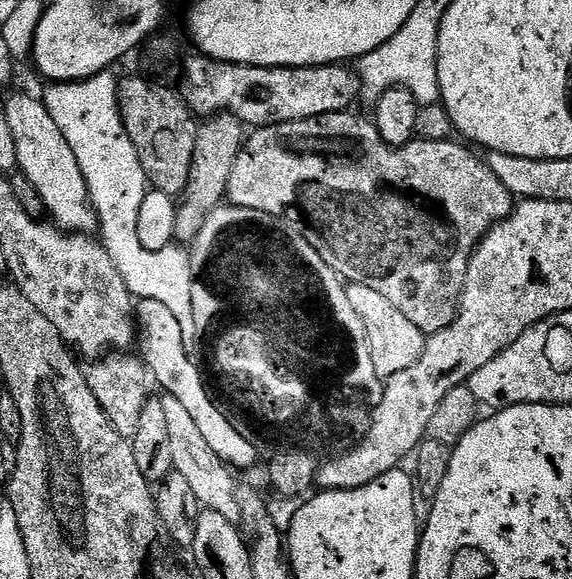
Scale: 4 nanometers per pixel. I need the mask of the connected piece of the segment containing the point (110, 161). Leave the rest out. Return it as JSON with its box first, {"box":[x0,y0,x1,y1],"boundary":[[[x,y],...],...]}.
{"box":[44,70,203,362],"boundary":[[[107,70],[99,76],[87,80],[72,80],[69,84],[51,83],[44,95],[44,103],[48,114],[60,126],[60,134],[68,138],[68,146],[72,146],[72,154],[76,154],[76,162],[80,162],[80,170],[84,174],[84,182],[88,186],[90,201],[94,203],[94,213],[98,215],[100,243],[107,254],[116,262],[116,270],[120,270],[120,278],[138,300],[152,299],[159,301],[173,313],[180,322],[184,336],[184,347],[195,362],[201,361],[203,337],[198,331],[196,314],[192,314],[192,262],[189,251],[182,246],[171,246],[165,252],[144,250],[140,242],[137,223],[140,222],[140,206],[144,206],[144,198],[148,191],[148,177],[144,166],[140,166],[140,158],[136,154],[136,146],[128,134],[125,122],[122,121],[122,105],[120,103],[120,80],[114,77],[113,71]]]}

